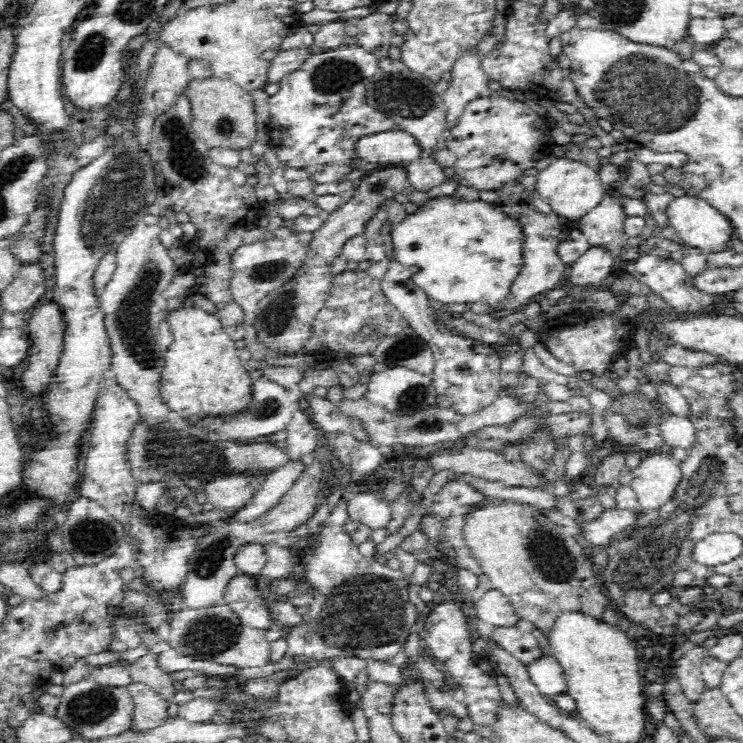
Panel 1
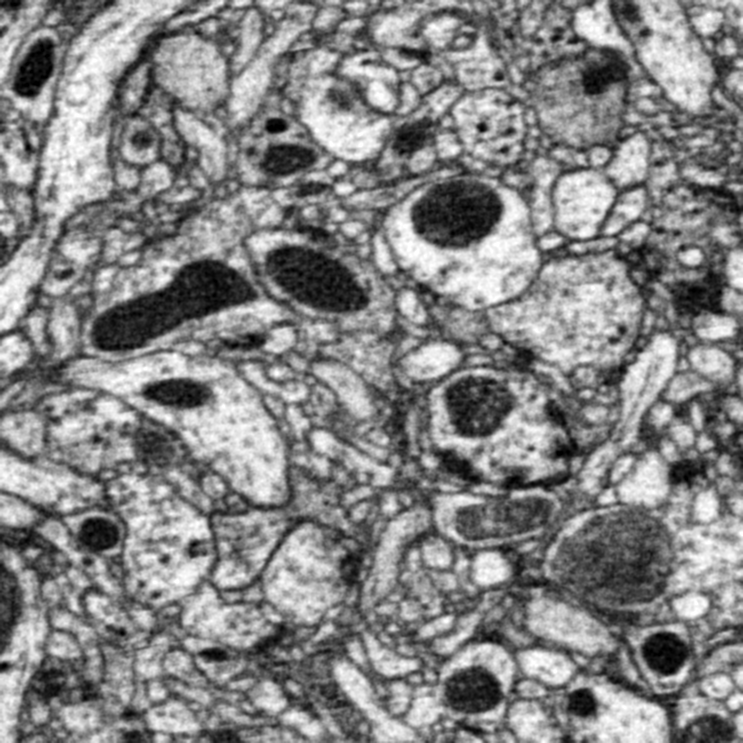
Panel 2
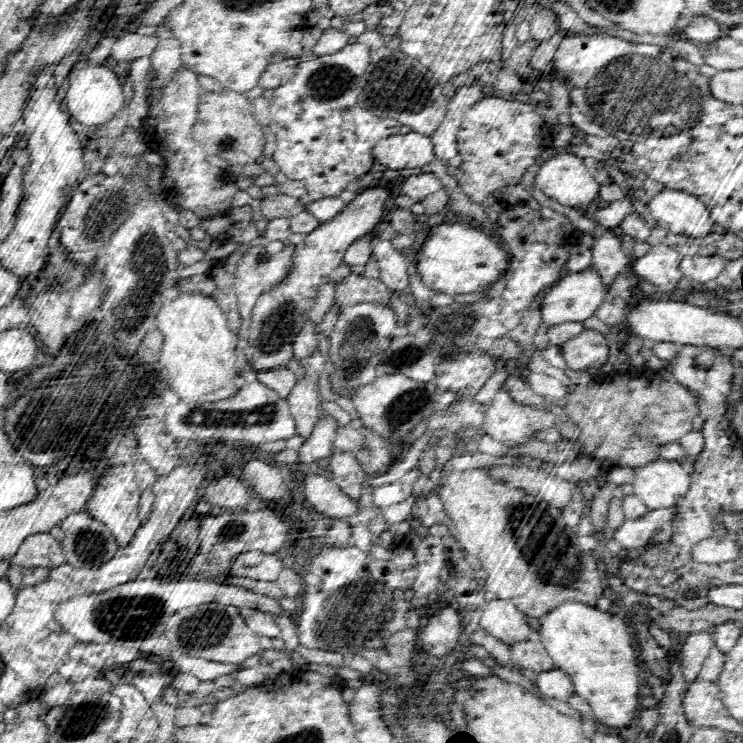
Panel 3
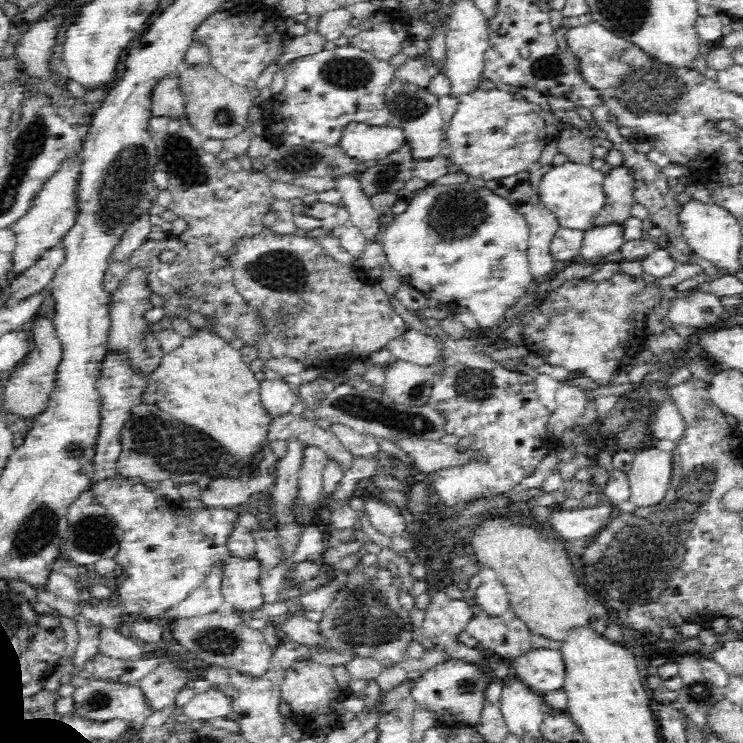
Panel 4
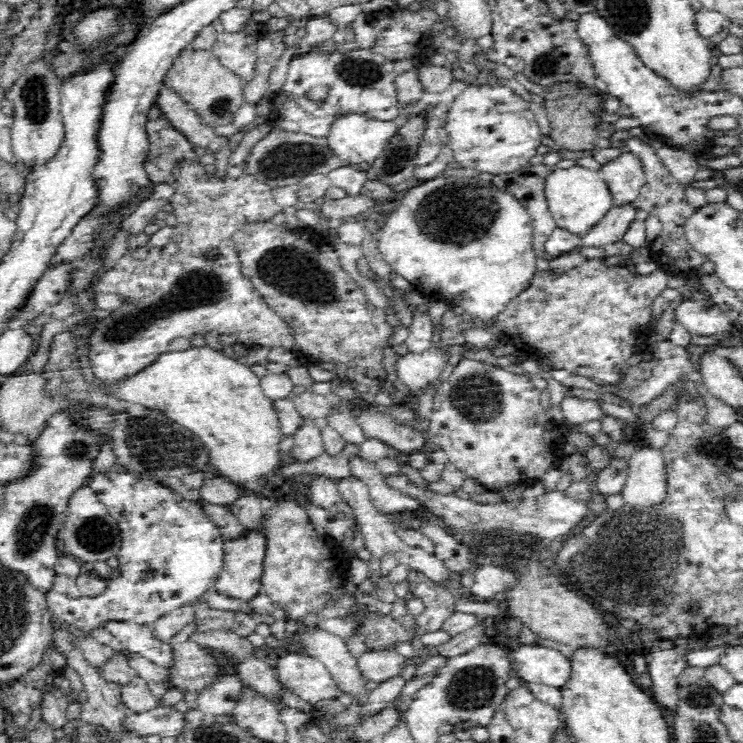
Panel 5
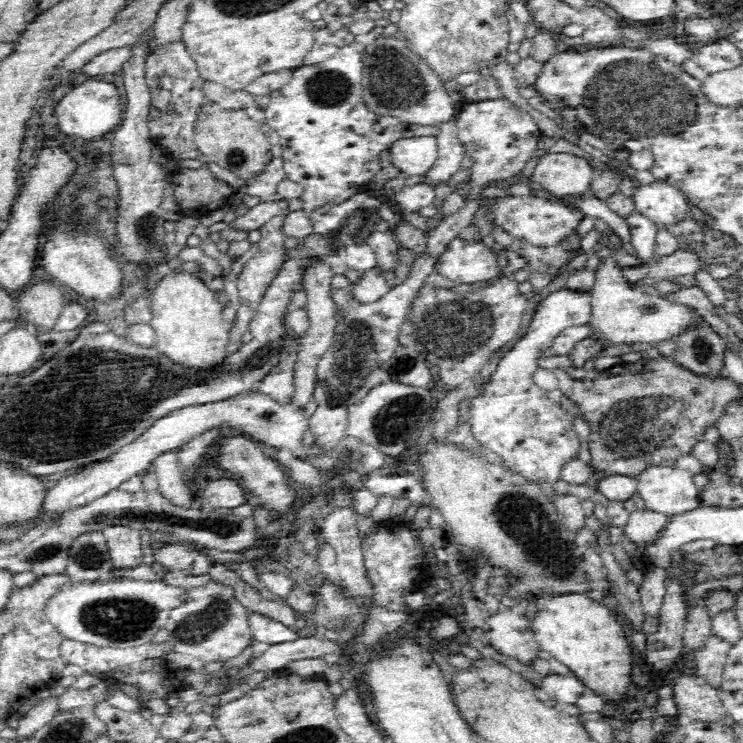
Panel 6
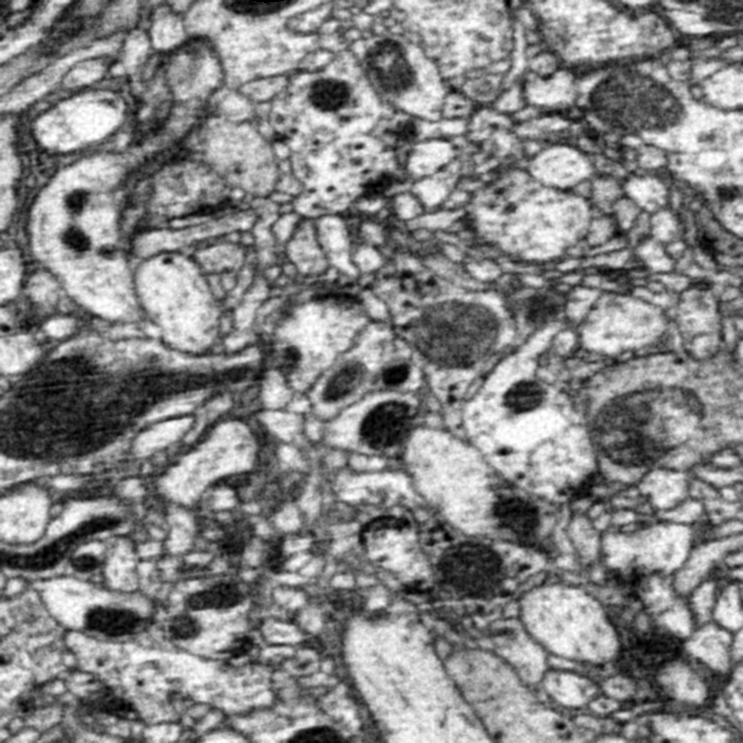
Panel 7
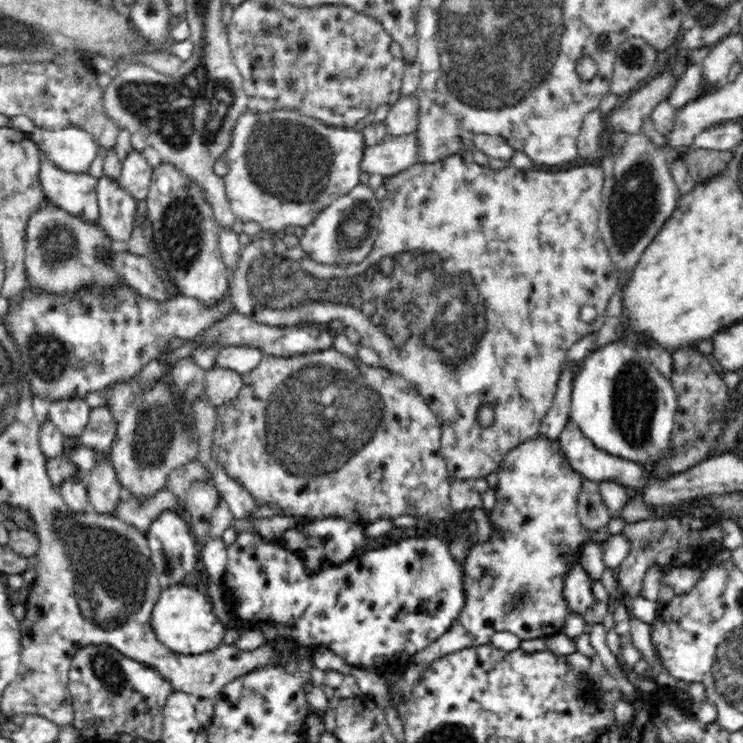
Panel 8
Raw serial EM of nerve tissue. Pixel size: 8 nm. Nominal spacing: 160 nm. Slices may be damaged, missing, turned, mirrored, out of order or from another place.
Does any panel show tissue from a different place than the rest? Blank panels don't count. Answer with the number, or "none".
8

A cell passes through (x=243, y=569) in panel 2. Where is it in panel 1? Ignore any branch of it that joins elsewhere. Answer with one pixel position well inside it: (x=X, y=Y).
(x=243, y=596)

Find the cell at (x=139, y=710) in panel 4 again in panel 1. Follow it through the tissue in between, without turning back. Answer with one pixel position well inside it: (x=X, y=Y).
(x=97, y=713)

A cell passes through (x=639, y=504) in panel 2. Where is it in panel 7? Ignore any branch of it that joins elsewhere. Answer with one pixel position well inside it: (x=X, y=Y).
(x=665, y=489)

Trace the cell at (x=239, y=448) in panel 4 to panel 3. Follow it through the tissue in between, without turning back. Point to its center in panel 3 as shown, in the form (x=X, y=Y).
(x=198, y=350)

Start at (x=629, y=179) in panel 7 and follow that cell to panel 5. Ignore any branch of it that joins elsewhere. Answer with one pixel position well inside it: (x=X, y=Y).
(x=716, y=231)

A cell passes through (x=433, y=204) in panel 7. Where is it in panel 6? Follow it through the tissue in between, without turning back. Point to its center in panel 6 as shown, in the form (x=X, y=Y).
(x=452, y=152)

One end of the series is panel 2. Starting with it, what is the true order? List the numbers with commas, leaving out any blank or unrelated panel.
2, 5, 4, 1, 3, 6, 7

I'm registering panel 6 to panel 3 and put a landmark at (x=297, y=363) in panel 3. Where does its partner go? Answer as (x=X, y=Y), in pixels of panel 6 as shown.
(x=297, y=363)

